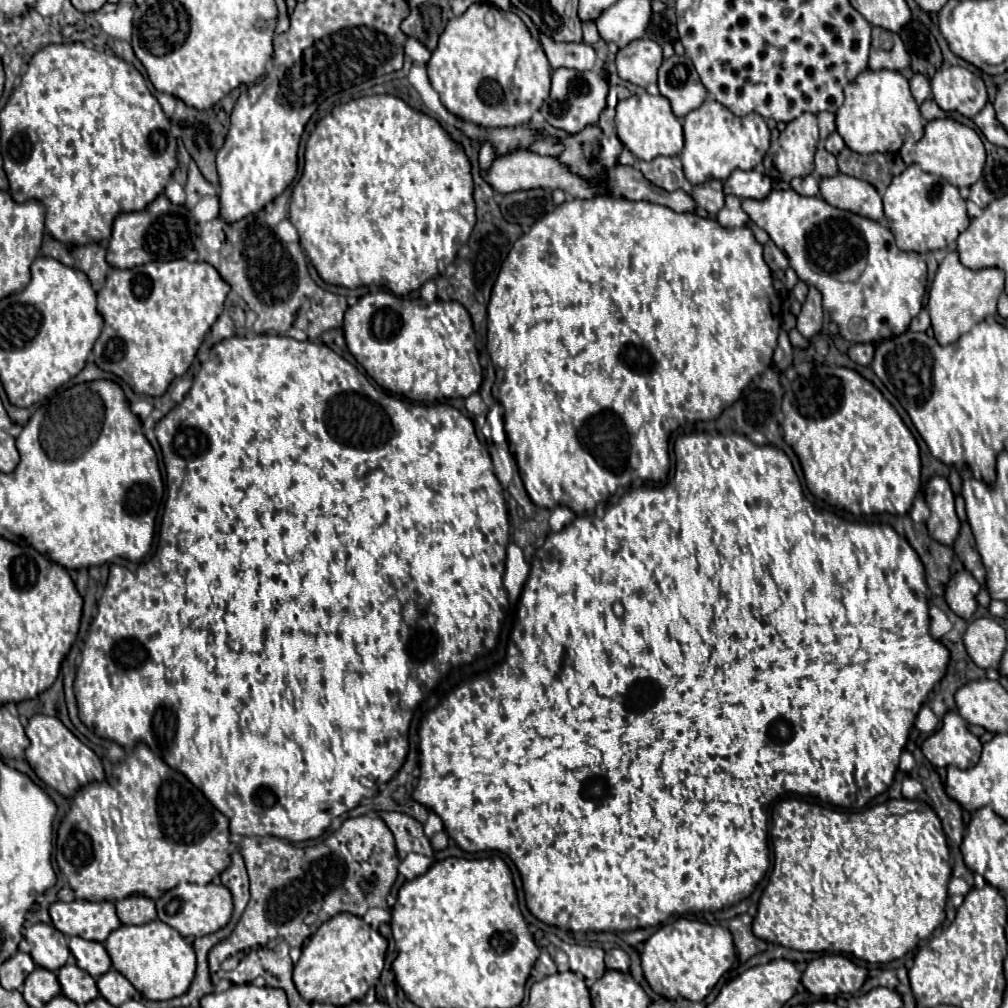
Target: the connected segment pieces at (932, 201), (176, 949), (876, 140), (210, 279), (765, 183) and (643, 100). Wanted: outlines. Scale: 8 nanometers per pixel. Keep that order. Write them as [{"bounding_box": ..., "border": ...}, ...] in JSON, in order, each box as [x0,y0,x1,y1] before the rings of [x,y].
[{"bounding_box":[882,165,970,251],"border":[[[918,165],[906,167],[900,175],[892,179],[886,193],[882,195],[884,215],[888,227],[896,237],[896,245],[902,251],[936,251],[948,249],[956,243],[958,235],[968,227],[970,219],[966,215],[966,201],[958,193],[958,187],[942,177],[922,171]]]},{"bounding_box":[106,919,196,1001],"border":[[[154,919],[150,923],[128,927],[120,925],[106,939],[106,951],[112,959],[112,967],[120,971],[132,985],[152,1001],[166,1001],[180,997],[188,991],[194,971],[196,971],[196,953],[194,947],[170,925]]]},{"bounding_box":[836,71,922,153],"border":[[[862,71],[844,87],[844,105],[836,111],[836,129],[844,143],[856,153],[894,153],[906,139],[920,139],[922,115],[910,93],[908,79],[898,71]]]},{"bounding_box":[94,259,228,395],"border":[[[174,259],[152,261],[134,269],[112,269],[106,285],[98,291],[98,311],[104,317],[104,329],[94,345],[96,365],[128,381],[136,393],[164,395],[168,385],[192,365],[198,347],[224,309],[226,295],[228,283],[206,261],[190,263],[186,259]]]},{"bounding_box":[724,169,772,199],"border":[[[760,169],[750,171],[732,171],[732,175],[724,181],[724,195],[736,195],[740,199],[764,199],[772,191],[772,179]]]},{"bounding_box":[616,91,684,161],"border":[[[646,91],[636,93],[616,105],[616,133],[620,141],[642,161],[652,161],[658,155],[678,155],[684,147],[682,123],[672,113],[670,101],[662,95],[650,95]]]}]

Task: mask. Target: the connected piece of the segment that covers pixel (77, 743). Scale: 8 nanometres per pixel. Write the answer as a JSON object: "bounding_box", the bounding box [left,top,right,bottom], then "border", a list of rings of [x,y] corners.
{"bounding_box":[26,715,104,797],"border":[[[34,715],[28,721],[26,735],[30,739],[30,747],[26,749],[26,761],[34,769],[34,773],[52,789],[56,789],[64,797],[72,797],[78,787],[90,781],[104,781],[104,769],[98,755],[88,749],[58,717],[50,715]]]}

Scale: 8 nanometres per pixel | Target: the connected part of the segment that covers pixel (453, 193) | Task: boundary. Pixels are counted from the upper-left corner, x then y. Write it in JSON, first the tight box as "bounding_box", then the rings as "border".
{"bounding_box":[290,95,476,295],"border":[[[370,95],[370,97],[360,97],[352,99],[346,105],[338,105],[332,109],[328,117],[324,117],[316,129],[312,131],[308,143],[306,143],[306,153],[304,153],[304,173],[300,181],[296,183],[290,199],[290,223],[296,227],[300,235],[300,245],[304,247],[306,255],[310,257],[312,265],[316,267],[318,275],[338,287],[380,287],[384,291],[390,291],[394,295],[408,295],[416,289],[420,289],[426,281],[434,279],[436,275],[444,273],[448,265],[454,263],[458,247],[468,241],[474,223],[476,223],[476,205],[474,205],[474,181],[470,173],[472,165],[470,159],[460,143],[452,139],[452,135],[430,115],[412,109],[406,105],[402,99],[394,95]]]}

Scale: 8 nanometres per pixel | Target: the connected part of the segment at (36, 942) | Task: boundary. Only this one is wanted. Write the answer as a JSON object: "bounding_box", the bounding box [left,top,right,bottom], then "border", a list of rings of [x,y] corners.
{"bounding_box":[24,923,70,971],"border":[[[34,923],[26,929],[24,937],[32,945],[30,955],[34,963],[48,971],[58,971],[70,957],[68,941],[54,925]]]}

